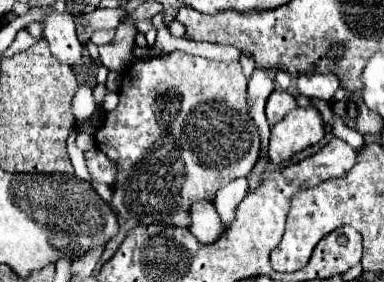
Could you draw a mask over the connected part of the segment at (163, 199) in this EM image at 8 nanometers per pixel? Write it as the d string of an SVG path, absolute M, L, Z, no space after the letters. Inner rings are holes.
M183 51L137 59L123 71L119 105L105 115L103 127L95 133L95 141L119 167L111 207L133 225L167 223L189 227L189 205L193 199L213 201L217 189L237 177L247 177L261 157L261 137L249 117L247 77L243 75L241 63L213 61Z

